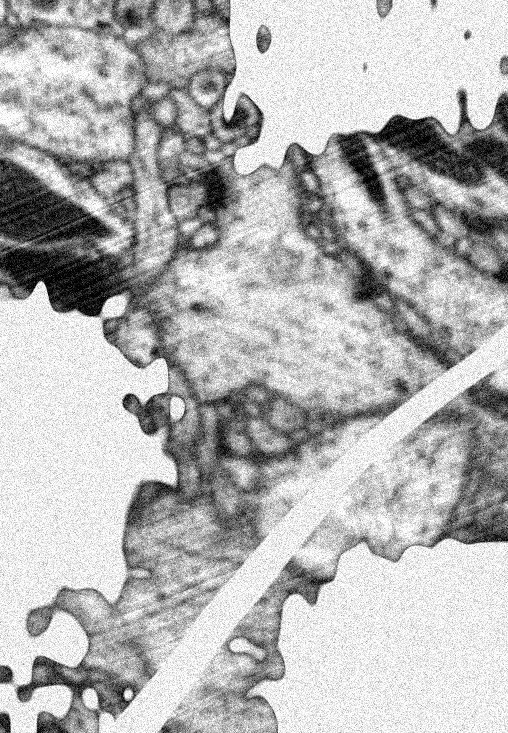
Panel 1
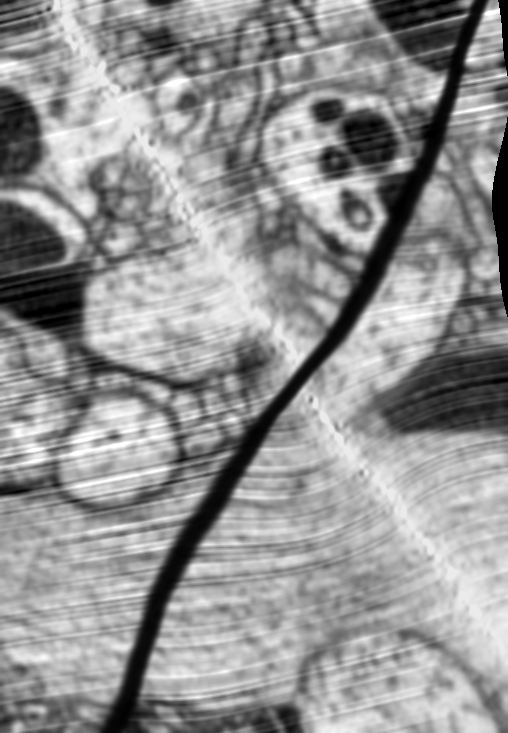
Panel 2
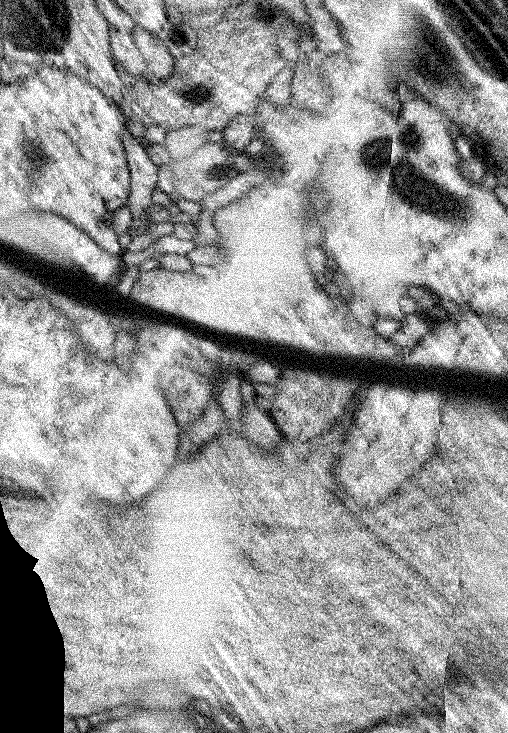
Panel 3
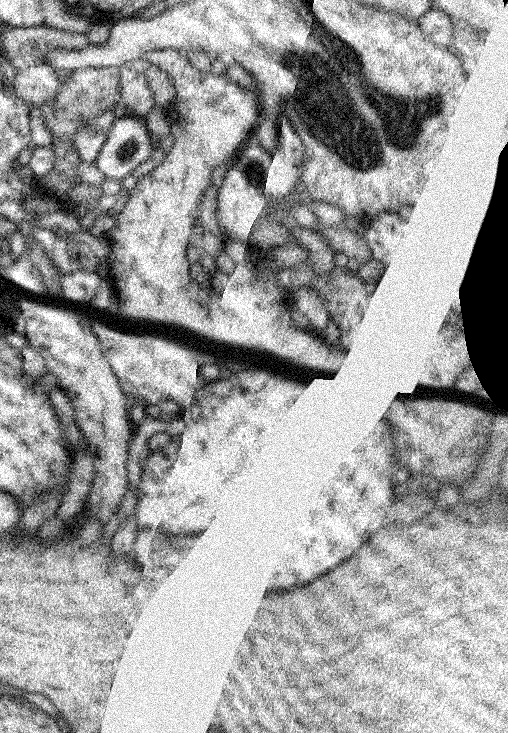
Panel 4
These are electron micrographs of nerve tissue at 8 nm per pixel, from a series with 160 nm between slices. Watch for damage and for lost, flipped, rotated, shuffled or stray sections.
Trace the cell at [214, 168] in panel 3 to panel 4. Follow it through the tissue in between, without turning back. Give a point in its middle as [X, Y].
[126, 149]

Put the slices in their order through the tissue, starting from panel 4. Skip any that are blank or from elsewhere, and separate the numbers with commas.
4, 1, 3, 2

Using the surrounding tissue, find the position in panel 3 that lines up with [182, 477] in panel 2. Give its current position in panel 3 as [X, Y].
[188, 442]

